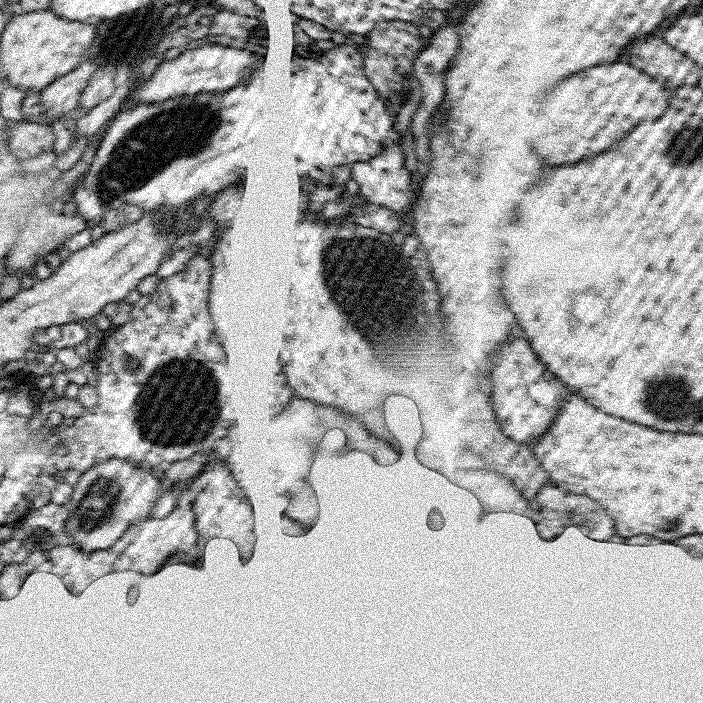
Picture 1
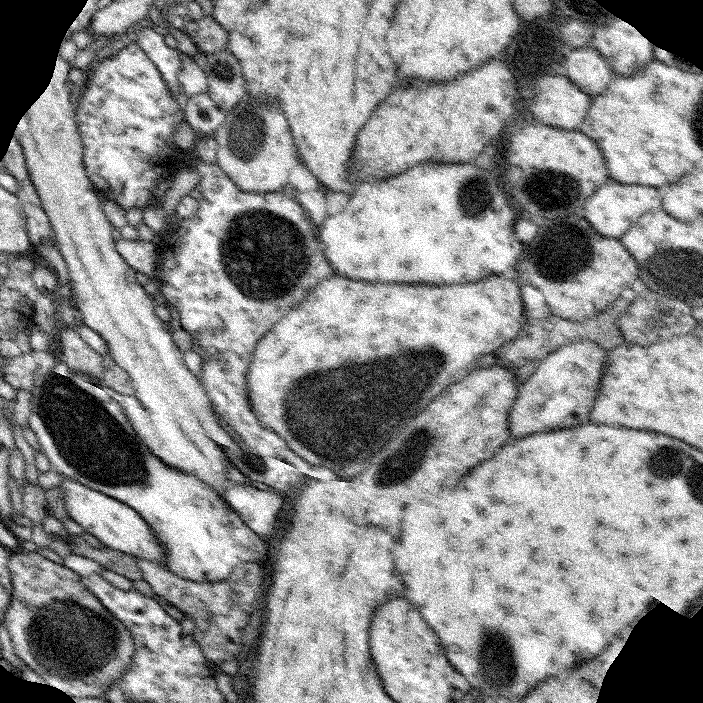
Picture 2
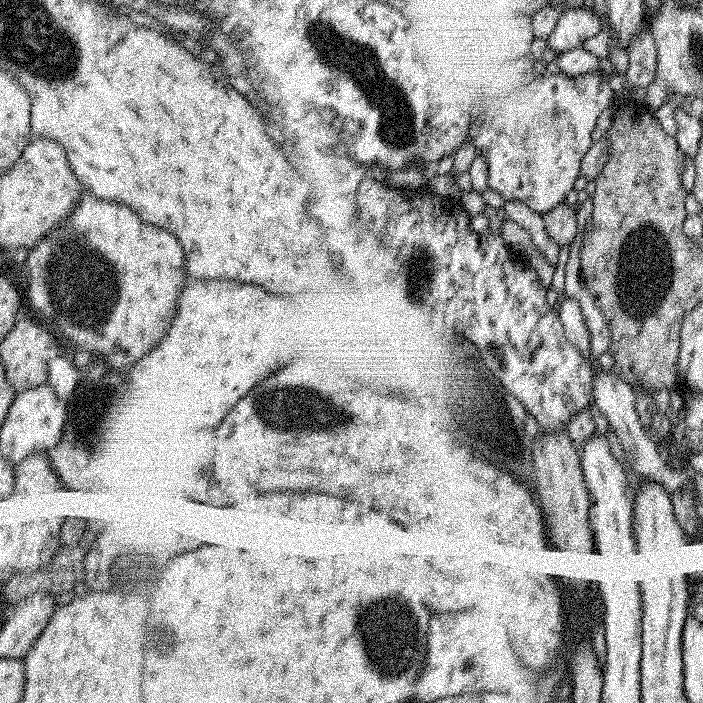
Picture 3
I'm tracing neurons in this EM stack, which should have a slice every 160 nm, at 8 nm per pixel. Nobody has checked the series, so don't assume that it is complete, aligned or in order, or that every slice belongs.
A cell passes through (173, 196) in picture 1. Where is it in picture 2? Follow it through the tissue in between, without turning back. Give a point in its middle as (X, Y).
(81, 426)

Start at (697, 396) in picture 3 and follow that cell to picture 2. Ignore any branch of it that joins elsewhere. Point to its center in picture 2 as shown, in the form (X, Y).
(60, 628)

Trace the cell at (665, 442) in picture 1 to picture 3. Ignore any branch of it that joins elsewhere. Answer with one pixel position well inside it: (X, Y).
(81, 676)

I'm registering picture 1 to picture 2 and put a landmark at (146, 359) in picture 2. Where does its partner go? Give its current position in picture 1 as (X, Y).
(143, 246)

